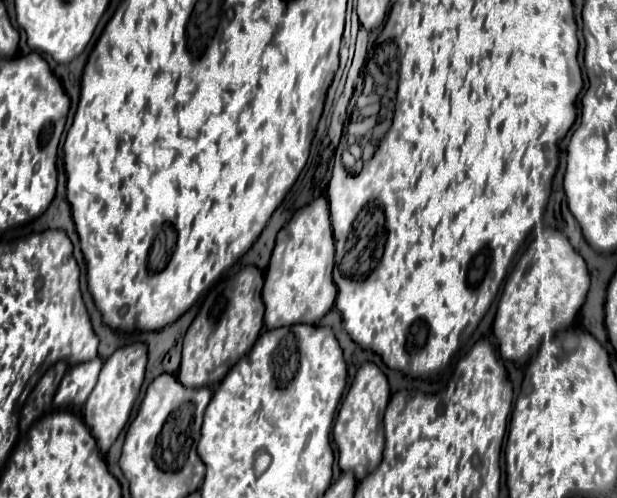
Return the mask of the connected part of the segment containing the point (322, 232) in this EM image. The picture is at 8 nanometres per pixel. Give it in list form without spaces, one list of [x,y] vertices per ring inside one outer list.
[[[325,197],[315,199],[277,233],[277,245],[265,275],[265,327],[277,329],[285,325],[309,323],[317,325],[335,305],[337,287],[333,283],[335,243],[329,219],[329,205]]]

